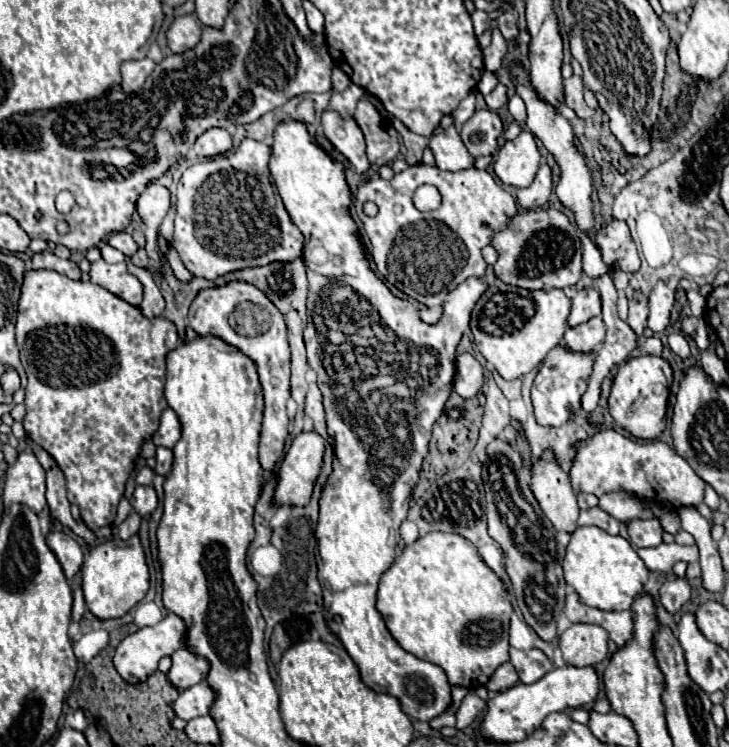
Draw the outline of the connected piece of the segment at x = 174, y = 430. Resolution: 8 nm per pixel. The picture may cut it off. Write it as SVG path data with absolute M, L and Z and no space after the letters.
M165 409L161 415L161 425L157 429L157 433L153 435L153 443L157 447L173 447L181 437L181 425L179 419L175 415L173 409Z

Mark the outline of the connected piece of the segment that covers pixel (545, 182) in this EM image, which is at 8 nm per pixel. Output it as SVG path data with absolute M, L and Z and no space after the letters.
M541 165L537 175L535 175L535 181L529 187L517 189L517 201L523 209L543 207L549 201L551 191L553 191L551 169L549 169L549 165Z

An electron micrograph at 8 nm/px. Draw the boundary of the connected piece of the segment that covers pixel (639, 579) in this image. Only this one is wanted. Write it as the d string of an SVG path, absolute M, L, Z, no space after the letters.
M577 527L571 533L571 543L563 561L565 581L571 585L581 603L597 607L601 611L625 611L631 609L635 597L643 593L643 587L649 577L649 569L639 559L635 549L621 535L607 535L595 527Z

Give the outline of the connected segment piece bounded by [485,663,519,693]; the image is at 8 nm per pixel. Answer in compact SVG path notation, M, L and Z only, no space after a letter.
M503 663L493 675L491 675L491 679L489 679L489 683L485 685L489 691L495 691L495 693L499 693L499 691L503 691L503 689L509 689L511 685L515 685L519 679L517 679L517 673L515 673L515 669L513 669L513 665L511 663Z

